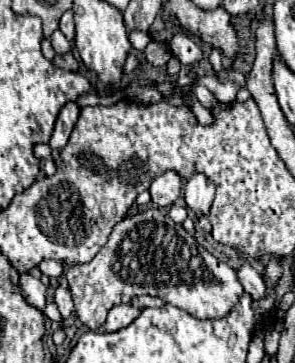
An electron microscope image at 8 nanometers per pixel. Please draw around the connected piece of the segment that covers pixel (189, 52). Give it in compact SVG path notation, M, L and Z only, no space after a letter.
M181 33L173 35L169 49L171 49L171 55L181 61L181 65L189 65L201 59L201 49L193 43L189 35L181 35Z

